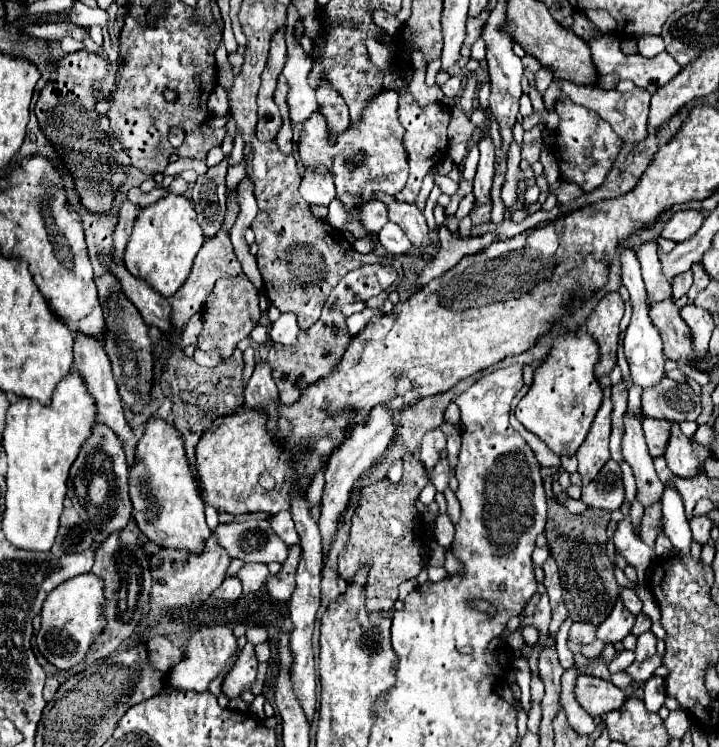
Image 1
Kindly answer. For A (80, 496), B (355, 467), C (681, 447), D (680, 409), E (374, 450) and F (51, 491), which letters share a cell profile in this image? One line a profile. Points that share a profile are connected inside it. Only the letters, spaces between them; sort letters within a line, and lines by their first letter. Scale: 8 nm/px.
A
B E
C
D
F

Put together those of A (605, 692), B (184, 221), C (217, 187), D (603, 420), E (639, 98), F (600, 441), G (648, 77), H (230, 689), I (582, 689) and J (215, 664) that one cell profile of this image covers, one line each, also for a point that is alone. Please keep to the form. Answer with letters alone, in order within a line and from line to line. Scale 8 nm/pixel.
A I
B
C
D F
E
G
H
J

